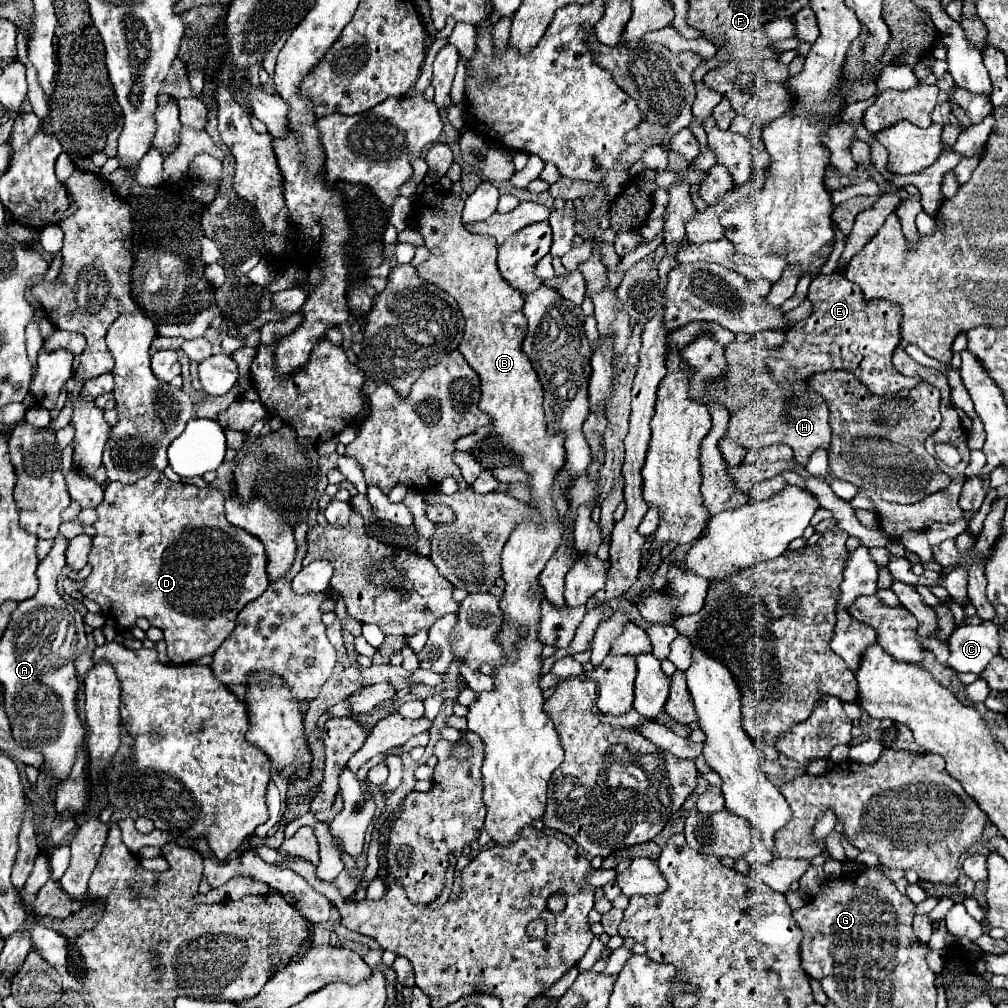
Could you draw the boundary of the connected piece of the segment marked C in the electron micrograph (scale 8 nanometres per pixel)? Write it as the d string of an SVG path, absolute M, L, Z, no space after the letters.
M982 621L978 625L964 625L950 635L950 657L946 665L954 671L980 673L1000 649L996 625Z

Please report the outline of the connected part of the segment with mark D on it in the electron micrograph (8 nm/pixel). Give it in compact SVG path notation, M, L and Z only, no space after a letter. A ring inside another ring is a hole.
M152 471L150 475L146 475L142 481L134 483L134 485L108 483L108 487L104 489L104 501L96 509L96 513L98 513L98 521L94 523L96 537L94 537L94 547L92 547L92 551L88 555L88 563L92 565L92 573L90 573L90 577L86 577L86 581L84 581L80 591L88 599L96 601L102 607L102 615L114 617L118 627L122 627L122 629L132 627L138 617L146 617L152 627L162 629L164 641L166 641L166 653L168 653L170 663L174 663L174 665L194 663L200 657L214 653L222 645L222 641L232 633L232 629L236 627L238 613L250 601L254 601L258 597L258 593L266 591L268 577L266 577L266 555L264 555L262 543L254 535L242 531L242 529L238 529L238 527L234 527L234 525L230 525L226 521L226 515L224 515L224 495L218 489L214 489L214 487L200 489L200 487L196 487L192 483L172 483L164 473L154 473Z

